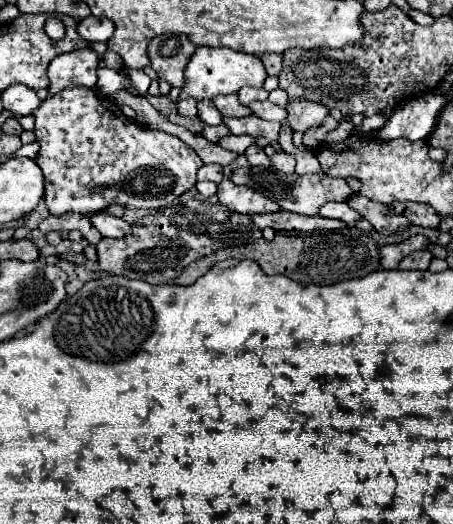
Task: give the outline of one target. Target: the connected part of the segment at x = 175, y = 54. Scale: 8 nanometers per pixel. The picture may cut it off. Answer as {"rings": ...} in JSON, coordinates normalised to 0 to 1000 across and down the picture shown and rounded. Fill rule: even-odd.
{"rings":[[[360,63],[333,74],[325,105],[351,151],[400,170],[408,162],[404,132],[422,109],[422,97],[430,97],[430,86],[417,78],[413,67]]]}

